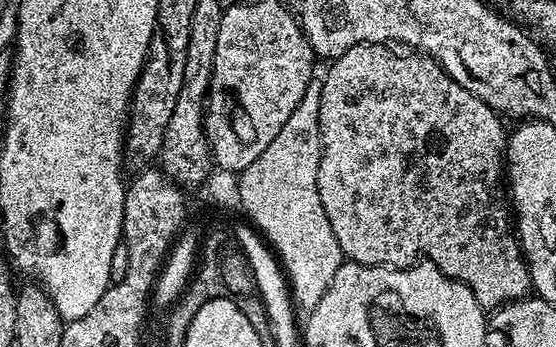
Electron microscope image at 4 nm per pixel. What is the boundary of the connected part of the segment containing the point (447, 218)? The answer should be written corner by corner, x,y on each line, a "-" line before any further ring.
365,42
359,46
348,48
348,52
344,52
339,58
333,59
329,63
330,66
326,70
326,78
321,79
322,91
320,92
320,132
322,133
322,155
320,156
320,172
318,173
318,191
320,192
320,202
324,204
324,212
328,212
328,224
332,224
332,232
336,236
336,240
340,244
343,255
349,261
359,262
365,266
389,266
391,268
405,268
414,265
415,262
423,258
425,261
436,264
436,268
440,268
440,272
444,272
449,278
455,278
456,281
462,282
468,288
472,288
472,292
476,296
476,300
487,312
493,312
499,306
503,306
506,302
515,302
518,298
525,298
531,293
530,285
530,269
526,263
526,258
522,254
522,247
518,241
516,233
516,222
512,217
512,203
508,197
507,187
504,185
504,155
506,152
506,139
508,137
507,127
502,127
503,119
498,111
493,110
488,104
484,104
484,100
480,100
472,92
468,92
468,88
464,88
460,84
456,84
456,80
452,80
452,76
448,76
444,72
444,68
439,62
434,61
429,56
423,56
418,52
402,52
406,54
397,54
397,49
391,48
389,45
381,42

